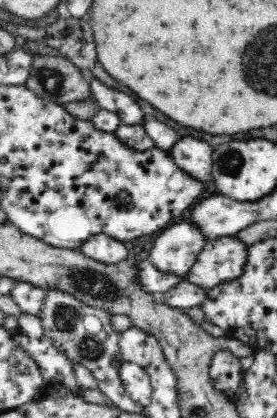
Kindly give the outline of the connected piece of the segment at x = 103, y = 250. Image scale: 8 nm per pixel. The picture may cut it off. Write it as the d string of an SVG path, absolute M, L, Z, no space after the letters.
M104 233L90 236L78 250L85 256L104 264L116 264L128 256L123 242Z

